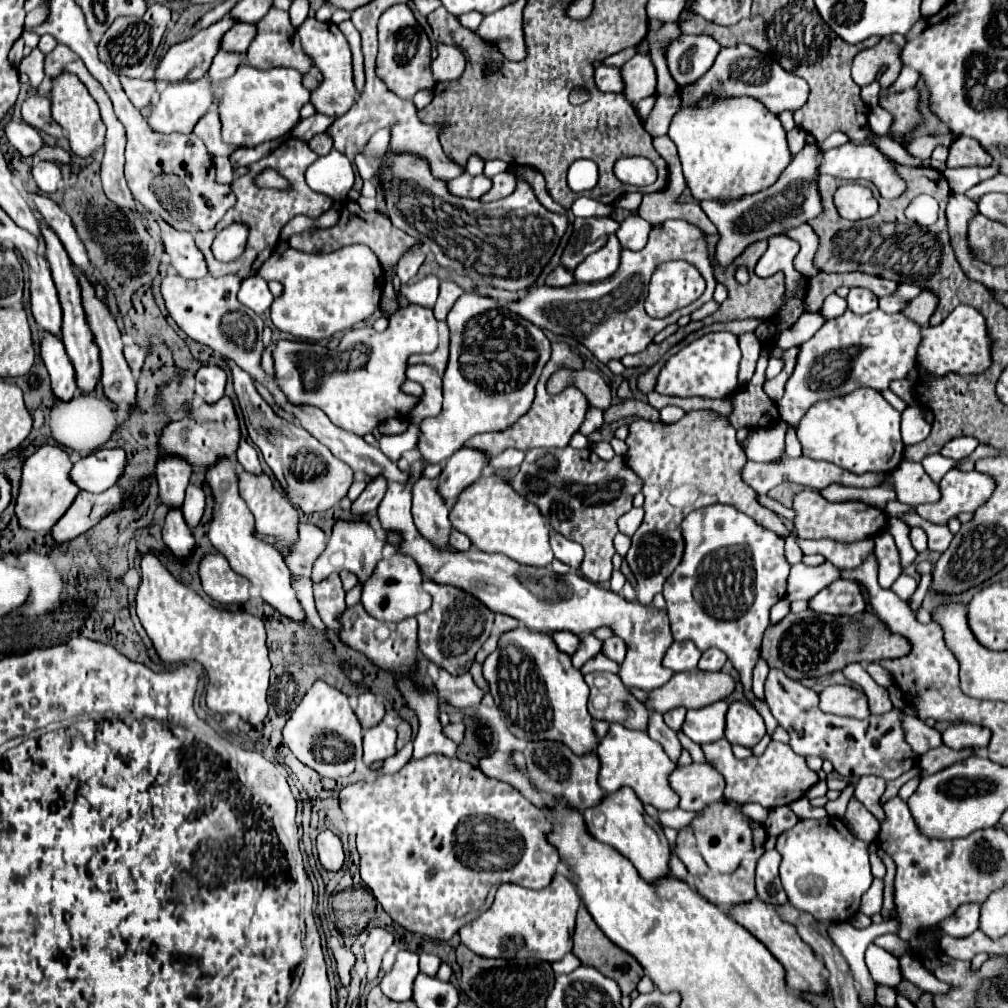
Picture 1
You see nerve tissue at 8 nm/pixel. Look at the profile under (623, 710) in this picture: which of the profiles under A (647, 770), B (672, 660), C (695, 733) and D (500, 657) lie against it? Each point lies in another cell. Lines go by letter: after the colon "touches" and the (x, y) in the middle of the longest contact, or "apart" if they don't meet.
A: touches (627, 727)
B: apart
C: apart
D: touches (586, 683)

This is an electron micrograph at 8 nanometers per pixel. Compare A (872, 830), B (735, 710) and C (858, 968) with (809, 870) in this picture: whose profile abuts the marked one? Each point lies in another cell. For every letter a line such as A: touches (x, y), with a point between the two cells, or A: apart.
A: touches (852, 832)
B: apart
C: touches (838, 922)

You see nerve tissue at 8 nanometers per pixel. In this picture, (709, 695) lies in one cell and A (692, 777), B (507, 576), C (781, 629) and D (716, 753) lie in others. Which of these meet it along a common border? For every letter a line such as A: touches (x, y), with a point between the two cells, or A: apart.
A: apart
B: touches (663, 684)
C: apart
D: apart

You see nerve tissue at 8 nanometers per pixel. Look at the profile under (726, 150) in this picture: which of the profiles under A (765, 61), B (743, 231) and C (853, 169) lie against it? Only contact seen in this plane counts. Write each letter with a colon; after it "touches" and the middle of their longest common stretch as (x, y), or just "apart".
A: touches (731, 96)
B: touches (752, 193)
C: apart

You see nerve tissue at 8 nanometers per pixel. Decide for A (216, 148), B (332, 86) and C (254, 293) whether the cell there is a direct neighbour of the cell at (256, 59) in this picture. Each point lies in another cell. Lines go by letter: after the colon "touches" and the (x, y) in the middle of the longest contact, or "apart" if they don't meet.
A: apart
B: touches (304, 49)
C: apart

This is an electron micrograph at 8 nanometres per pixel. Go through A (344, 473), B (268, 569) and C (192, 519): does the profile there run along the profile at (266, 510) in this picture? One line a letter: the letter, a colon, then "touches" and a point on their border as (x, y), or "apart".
A: touches (290, 501)
B: touches (245, 502)
C: apart

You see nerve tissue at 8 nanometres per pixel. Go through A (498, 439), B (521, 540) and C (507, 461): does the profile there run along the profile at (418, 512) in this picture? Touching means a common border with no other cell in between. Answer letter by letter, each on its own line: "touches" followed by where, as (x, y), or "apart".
A: apart
B: touches (448, 518)
C: apart

